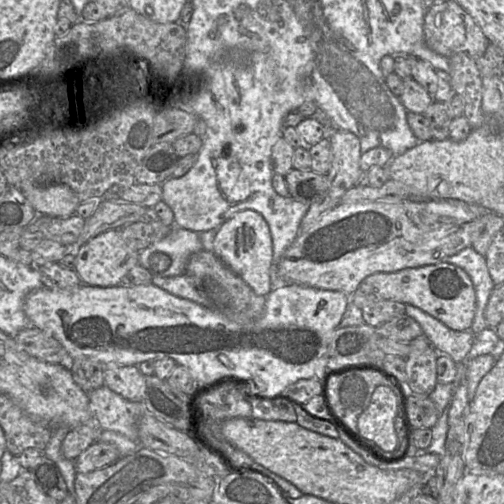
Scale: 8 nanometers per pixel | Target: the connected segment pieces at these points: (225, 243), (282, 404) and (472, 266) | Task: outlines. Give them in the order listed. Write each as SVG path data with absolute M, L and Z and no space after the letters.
M253 210L236 213L216 229L212 252L254 292L266 297L273 289L273 243L269 226Z
M249 390L249 401L251 402L252 406L251 416L249 418L268 421L296 422L296 412L290 398L260 398L256 396L250 396Z
M468 247L445 258L444 262L462 268L471 278L476 293L476 312L470 331L477 334L486 328L484 312L496 286L489 274L485 257L473 248Z

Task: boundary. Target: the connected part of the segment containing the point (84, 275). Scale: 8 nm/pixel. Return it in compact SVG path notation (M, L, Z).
M109 230L74 248L74 271L85 285L114 287L123 284L127 273L139 264L139 251L131 248L119 230Z

